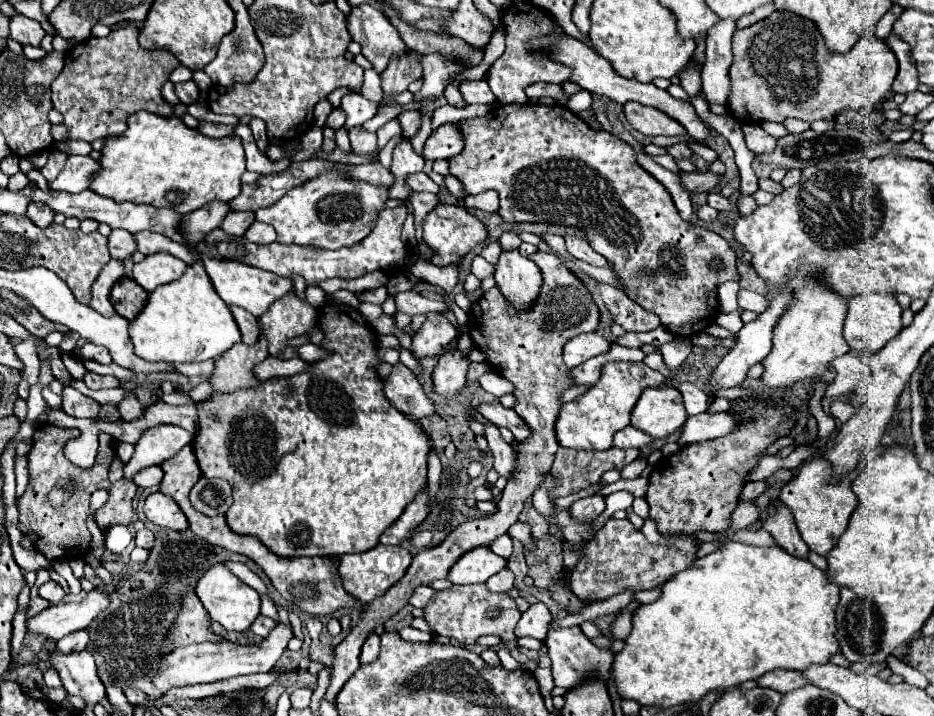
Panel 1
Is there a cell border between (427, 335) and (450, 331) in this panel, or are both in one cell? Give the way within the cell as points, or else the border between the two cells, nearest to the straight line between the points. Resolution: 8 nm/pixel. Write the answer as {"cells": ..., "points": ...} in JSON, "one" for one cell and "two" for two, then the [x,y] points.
{"cells":"one","points":[[439,331]]}

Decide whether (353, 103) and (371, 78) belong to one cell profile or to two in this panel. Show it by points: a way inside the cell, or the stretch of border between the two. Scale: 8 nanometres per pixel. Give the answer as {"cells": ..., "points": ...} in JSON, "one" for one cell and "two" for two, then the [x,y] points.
{"cells":"two","points":[[359,92],[368,100],[379,103]]}

